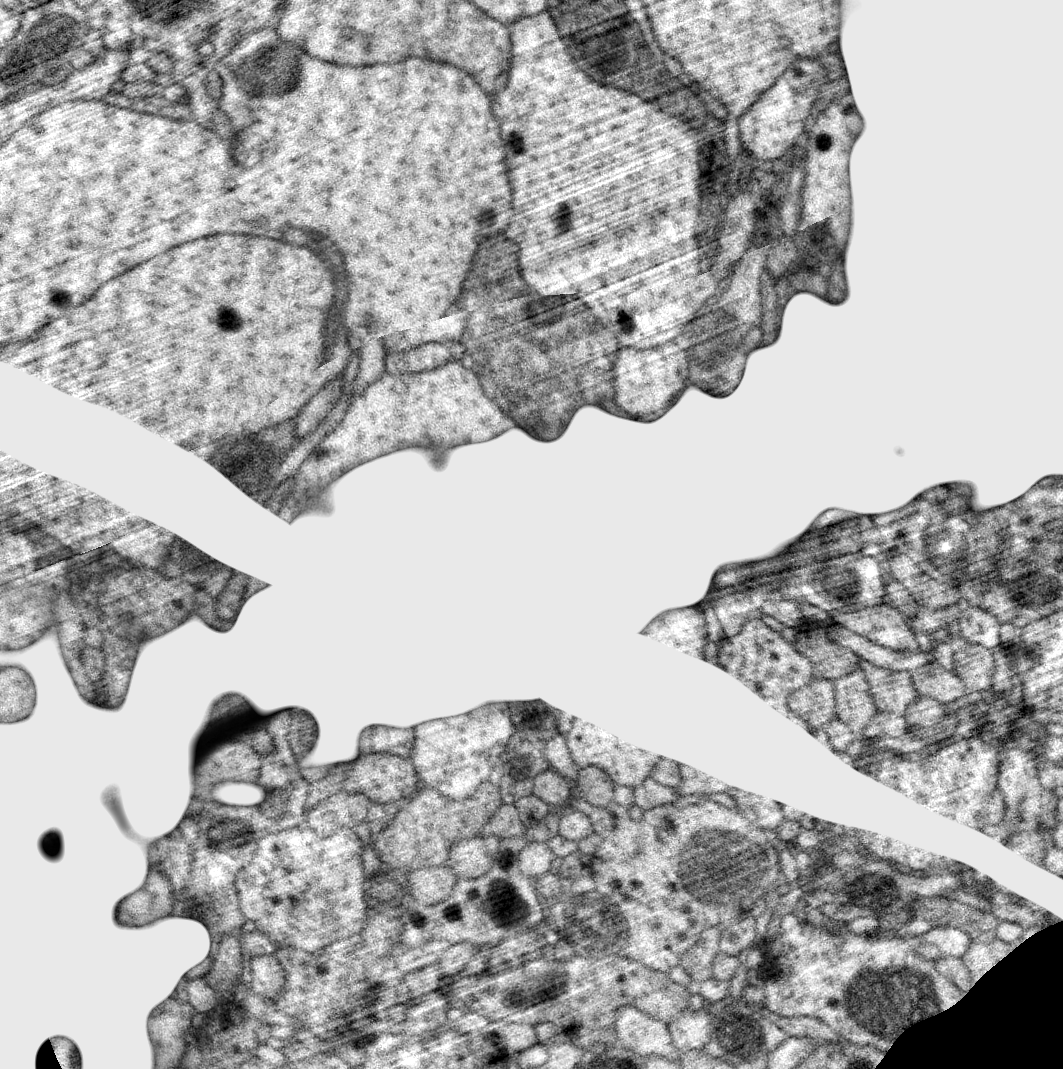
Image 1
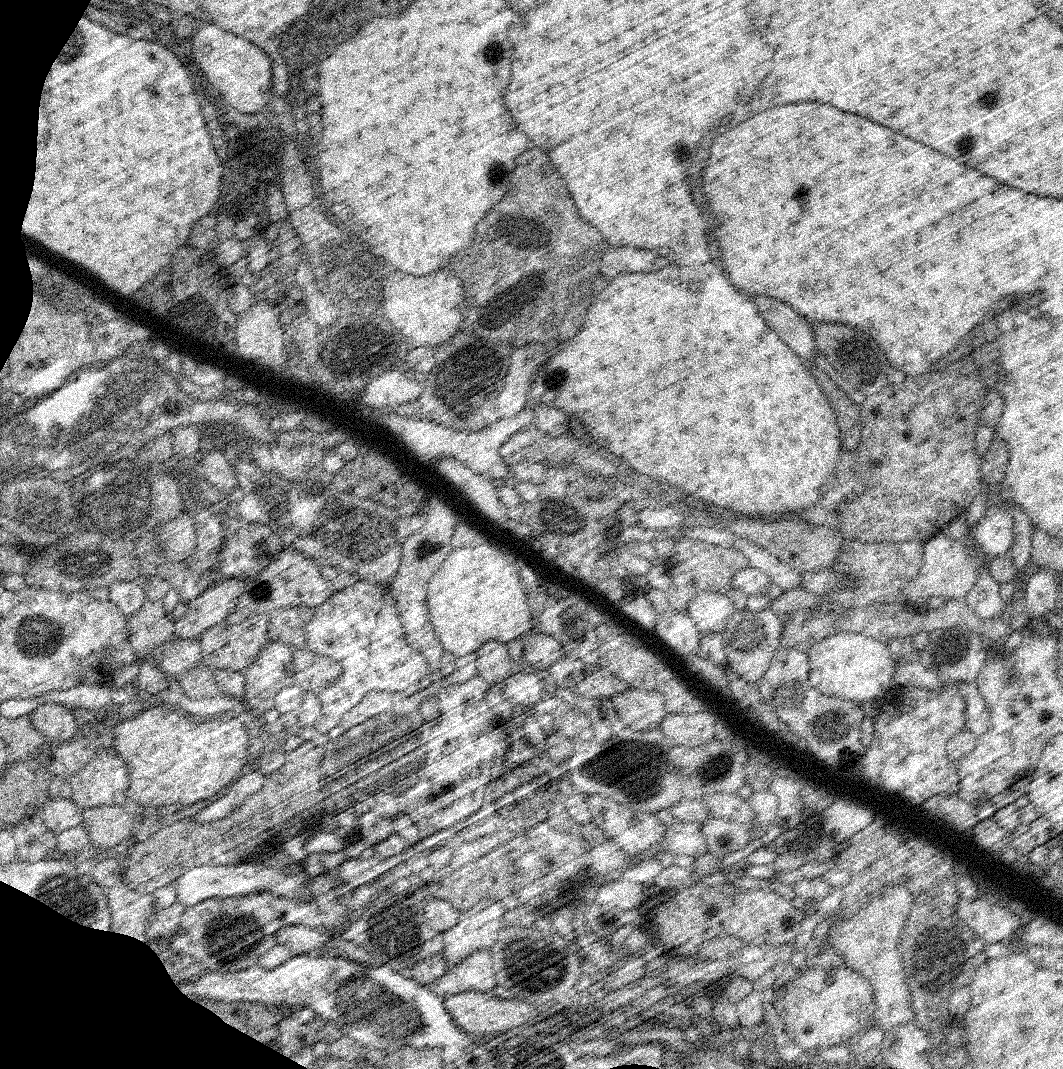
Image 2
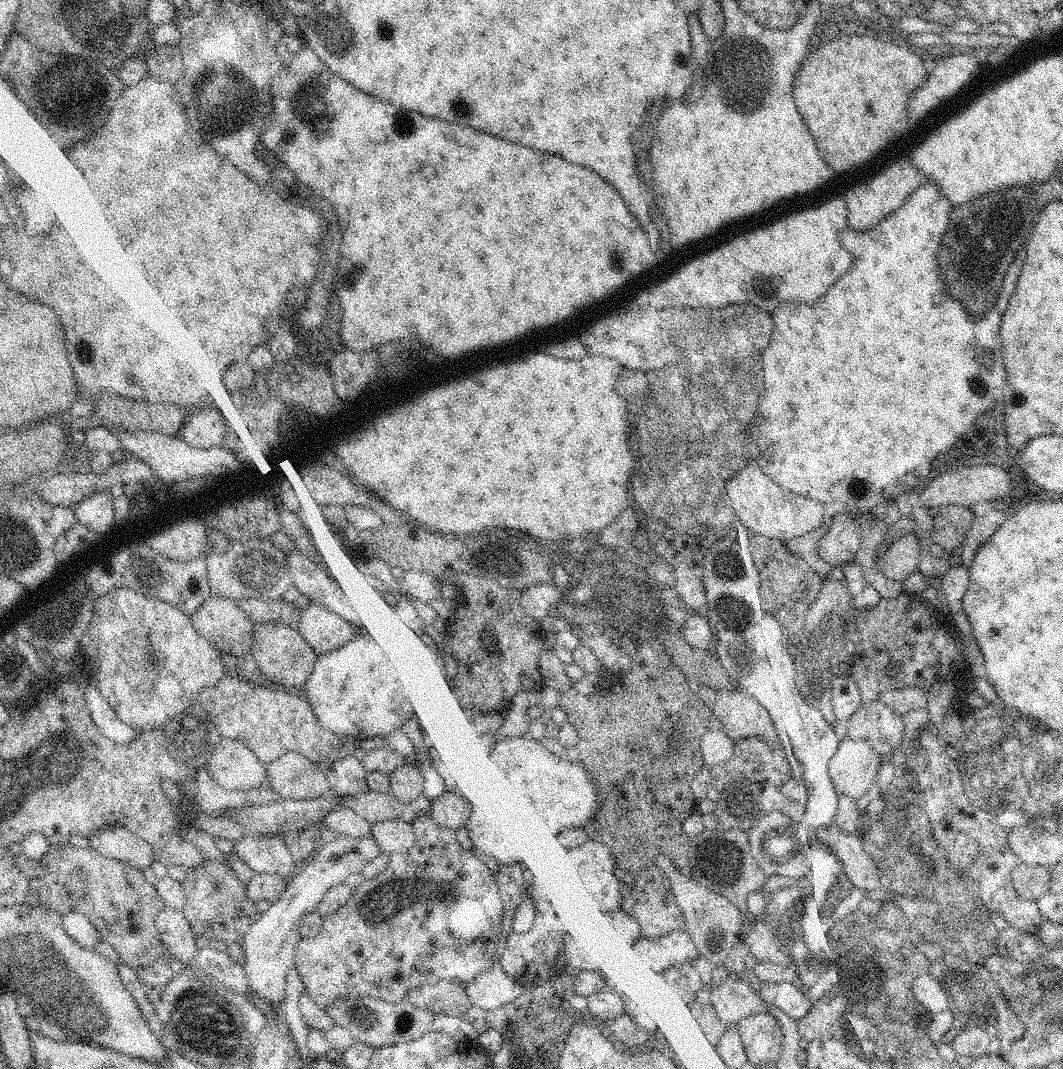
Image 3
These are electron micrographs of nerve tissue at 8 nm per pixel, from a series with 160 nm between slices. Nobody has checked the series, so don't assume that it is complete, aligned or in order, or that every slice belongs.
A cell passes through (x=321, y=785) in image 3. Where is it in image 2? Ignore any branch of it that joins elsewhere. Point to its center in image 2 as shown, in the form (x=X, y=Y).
(x=645, y=711)

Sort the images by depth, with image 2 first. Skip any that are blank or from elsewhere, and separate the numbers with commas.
2, 1, 3

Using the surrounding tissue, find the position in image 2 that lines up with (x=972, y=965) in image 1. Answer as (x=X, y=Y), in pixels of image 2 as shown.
(x=151, y=904)

